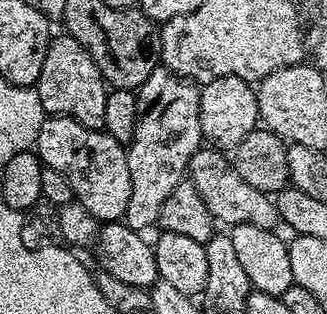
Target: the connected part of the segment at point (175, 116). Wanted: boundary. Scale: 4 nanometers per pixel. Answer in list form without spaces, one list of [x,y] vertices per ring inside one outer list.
[[[156,68],[141,84],[137,91],[139,100],[139,119],[133,140],[126,147],[127,159],[129,160],[129,208],[125,208],[122,221],[129,228],[140,232],[147,232],[150,226],[154,227],[161,216],[161,204],[165,204],[169,192],[177,188],[177,184],[184,181],[188,173],[191,158],[204,145],[205,139],[199,123],[199,92],[200,87],[196,83],[178,78],[172,70]]]

